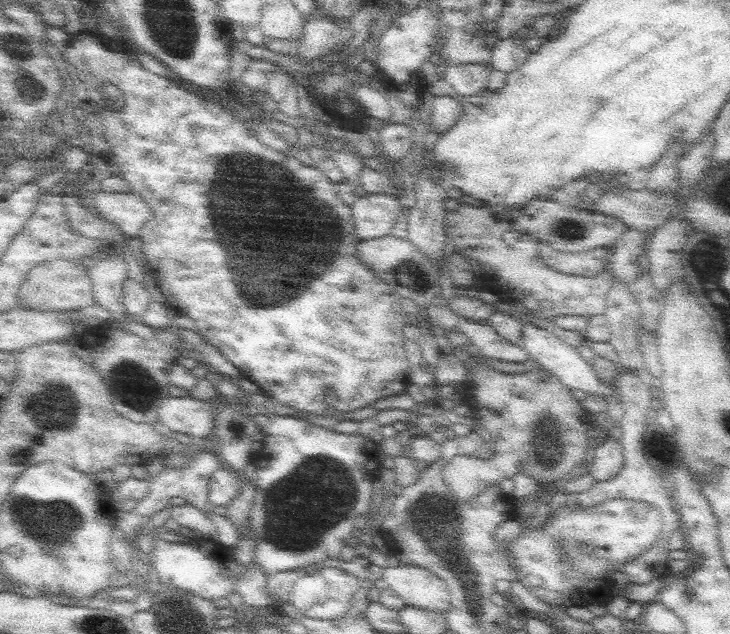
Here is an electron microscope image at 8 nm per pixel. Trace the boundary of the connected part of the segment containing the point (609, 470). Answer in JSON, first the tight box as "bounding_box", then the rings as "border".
{"bounding_box":[589,437,624,483],"border":[[[608,437],[602,446],[592,451],[589,458],[589,474],[595,483],[607,483],[616,477],[624,466],[624,452],[621,440]]]}

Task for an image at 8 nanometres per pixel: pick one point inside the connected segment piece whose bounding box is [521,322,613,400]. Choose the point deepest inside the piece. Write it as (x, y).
(572, 365)

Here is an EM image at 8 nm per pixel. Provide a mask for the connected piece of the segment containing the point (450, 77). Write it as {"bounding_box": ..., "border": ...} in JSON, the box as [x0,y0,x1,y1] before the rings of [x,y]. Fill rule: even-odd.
{"bounding_box":[441,63,491,96],"border":[[[490,63],[447,65],[441,68],[444,78],[461,96],[478,96],[488,90],[491,70]]]}

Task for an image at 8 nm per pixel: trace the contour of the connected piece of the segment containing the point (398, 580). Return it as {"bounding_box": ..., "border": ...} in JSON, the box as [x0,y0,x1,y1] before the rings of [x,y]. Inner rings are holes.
{"bounding_box":[383,565,451,615],"border":[[[418,565],[387,566],[383,581],[407,605],[446,615],[451,594],[442,578]]]}

